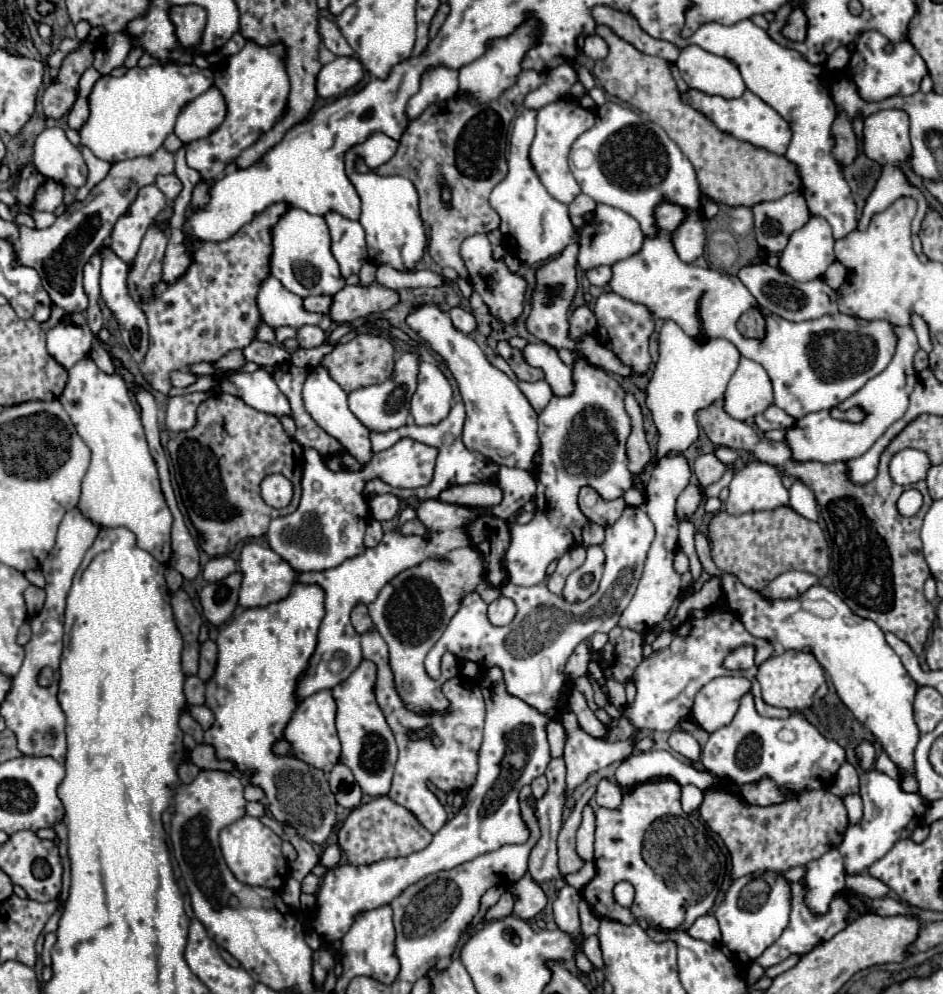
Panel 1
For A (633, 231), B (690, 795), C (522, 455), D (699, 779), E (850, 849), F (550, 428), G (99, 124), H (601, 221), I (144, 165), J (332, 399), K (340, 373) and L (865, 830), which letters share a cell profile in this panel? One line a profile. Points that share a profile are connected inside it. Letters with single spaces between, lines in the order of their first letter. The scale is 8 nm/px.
A H
B
C
D
E L
F
G
I
J
K

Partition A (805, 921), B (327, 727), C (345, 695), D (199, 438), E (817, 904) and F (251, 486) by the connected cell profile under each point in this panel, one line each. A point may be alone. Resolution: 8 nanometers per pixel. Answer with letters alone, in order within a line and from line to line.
A
B
C
D F
E

